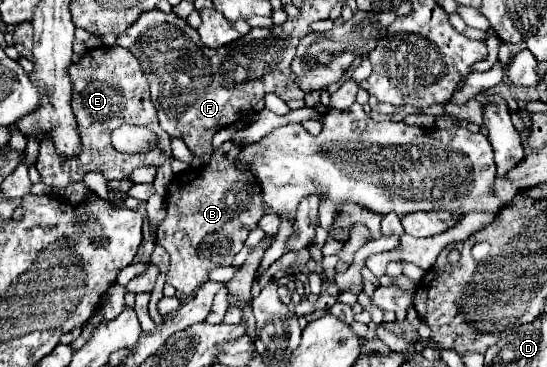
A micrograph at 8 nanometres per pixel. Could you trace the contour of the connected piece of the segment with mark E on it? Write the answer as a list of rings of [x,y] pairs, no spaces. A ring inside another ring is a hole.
[[[106,45],[88,49],[80,57],[78,63],[70,63],[68,73],[72,81],[72,109],[76,113],[84,151],[78,157],[62,159],[54,151],[52,141],[50,139],[44,141],[38,161],[36,161],[36,169],[40,171],[48,187],[64,189],[72,183],[82,181],[84,175],[90,171],[98,171],[104,175],[106,181],[112,181],[112,179],[124,179],[136,167],[142,167],[142,165],[156,165],[156,167],[164,165],[164,161],[170,157],[170,137],[164,131],[160,131],[156,107],[150,101],[148,79],[144,77],[144,71],[140,69],[140,61],[128,49],[106,47]],[[124,123],[144,125],[152,129],[160,137],[158,147],[140,155],[118,153],[110,143],[110,133],[118,125],[124,125]]]

